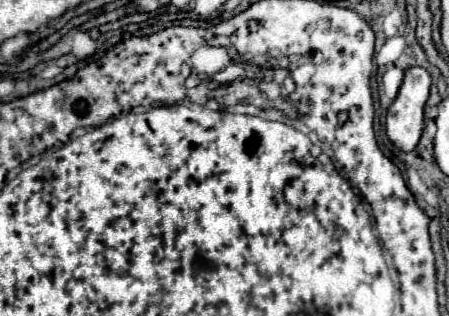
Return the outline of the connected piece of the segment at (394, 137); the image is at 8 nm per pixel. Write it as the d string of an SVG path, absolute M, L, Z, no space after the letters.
M411 66L405 70L397 98L387 112L387 138L403 152L413 152L423 130L423 106L431 88L431 76L425 68Z

